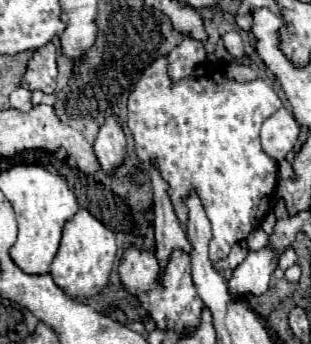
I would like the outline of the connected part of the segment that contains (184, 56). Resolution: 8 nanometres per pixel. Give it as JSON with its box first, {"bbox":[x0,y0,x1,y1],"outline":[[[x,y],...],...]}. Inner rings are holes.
{"bbox":[167,36,205,82],"outline":[[[189,36],[183,38],[183,42],[173,50],[169,52],[167,56],[167,72],[169,72],[169,78],[173,82],[177,80],[183,80],[185,76],[191,76],[191,72],[205,62],[205,48],[199,40],[193,40]]]}

